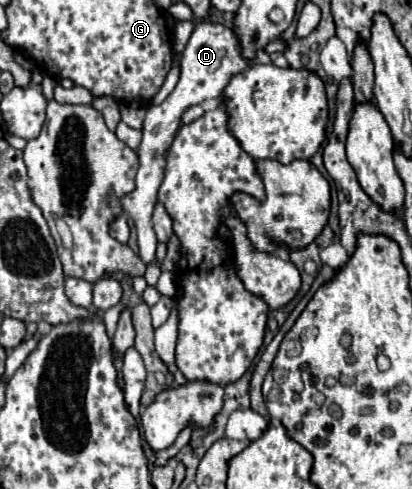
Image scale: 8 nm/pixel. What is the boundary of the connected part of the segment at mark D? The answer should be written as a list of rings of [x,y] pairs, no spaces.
[[[202,21],[200,25],[194,27],[194,33],[184,49],[182,61],[180,61],[180,81],[176,85],[176,89],[168,95],[168,99],[162,105],[152,105],[146,111],[146,119],[144,119],[144,137],[138,149],[138,157],[140,157],[140,169],[136,175],[136,189],[126,193],[120,199],[120,205],[128,217],[134,219],[136,223],[136,233],[138,233],[138,255],[146,265],[156,265],[156,233],[152,229],[152,209],[156,203],[156,195],[158,195],[158,187],[160,181],[164,179],[164,169],[166,169],[166,153],[180,129],[180,121],[182,115],[186,113],[188,107],[202,103],[204,99],[210,97],[220,97],[224,85],[230,81],[232,75],[244,71],[246,67],[250,67],[252,61],[246,59],[242,55],[240,49],[240,41],[236,37],[236,33],[224,25],[218,23],[210,23],[210,21]]]

